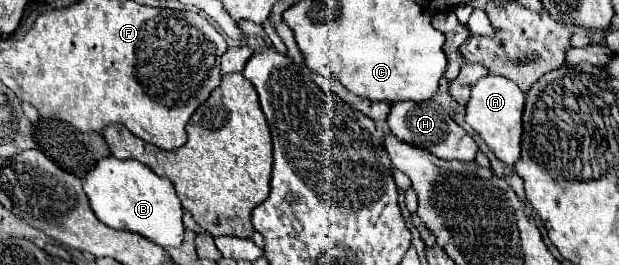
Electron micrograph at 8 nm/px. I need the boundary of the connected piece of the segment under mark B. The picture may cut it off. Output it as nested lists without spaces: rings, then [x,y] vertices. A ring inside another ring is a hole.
[[[113,156],[103,158],[85,178],[83,190],[87,194],[93,214],[115,230],[135,232],[155,242],[161,248],[177,248],[183,240],[183,208],[175,194],[173,184],[157,176],[149,166],[137,160],[117,160]]]

